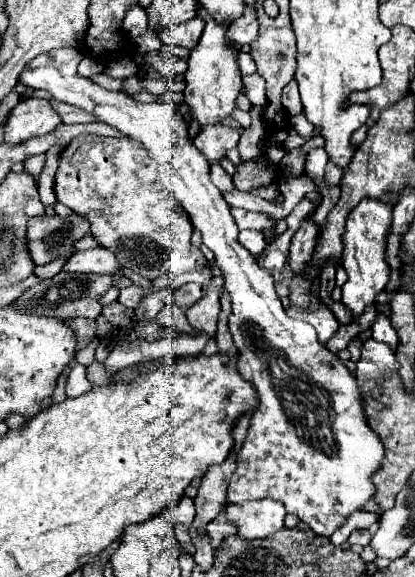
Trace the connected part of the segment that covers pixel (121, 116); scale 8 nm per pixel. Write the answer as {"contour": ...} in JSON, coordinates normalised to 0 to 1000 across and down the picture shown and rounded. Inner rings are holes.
{"contour":[[[149,83],[125,87],[120,94],[101,94],[72,106],[72,114],[53,121],[48,146],[67,153],[106,153],[135,173],[178,180],[188,187],[212,191],[241,211],[255,211],[304,236],[342,246],[357,267],[381,281],[386,295],[395,295],[395,315],[419,333],[439,360],[453,367],[458,385],[487,406],[487,419],[516,437],[516,458],[530,464],[540,482],[540,499],[554,510],[559,548],[554,548],[554,579],[573,603],[569,638],[602,662],[622,683],[622,707],[607,718],[593,766],[573,787],[569,818],[559,821],[549,842],[549,863],[559,870],[660,863],[675,867],[694,891],[713,891],[728,905],[737,905],[757,925],[795,929],[814,912],[834,905],[834,898],[867,884],[896,860],[901,839],[892,825],[911,815],[916,797],[925,790],[925,773],[916,759],[882,738],[882,724],[872,718],[872,693],[863,686],[858,655],[839,645],[839,638],[814,624],[810,614],[786,607],[761,586],[761,572],[747,562],[713,558],[689,548],[675,516],[660,503],[655,475],[631,468],[617,447],[573,419],[573,392],[554,374],[554,357],[540,350],[530,329],[506,315],[506,284],[492,267],[463,250],[453,236],[453,211],[443,208],[429,184],[410,184],[395,177],[342,180],[313,170],[299,159],[265,159],[241,153],[212,135],[188,132],[178,118],[178,101],[207,101],[202,83]]]}

